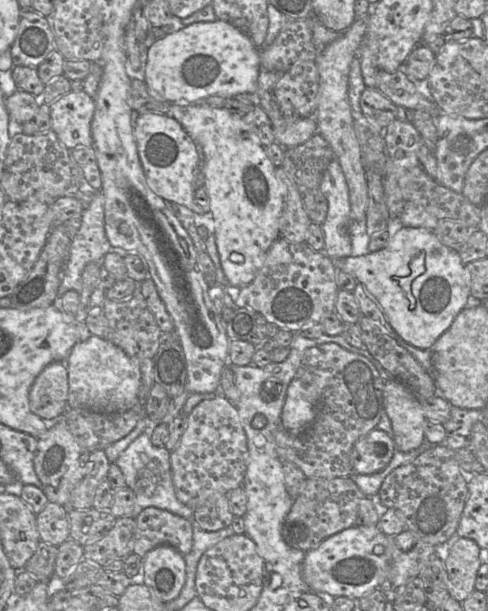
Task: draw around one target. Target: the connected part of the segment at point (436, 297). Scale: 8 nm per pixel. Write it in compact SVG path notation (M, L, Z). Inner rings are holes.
M398 226L394 229L393 234L390 237L389 242L385 248L375 252L369 252L368 254L363 256L351 255L345 258L341 258L340 260L333 260L333 261L335 261L335 266L337 270L342 270L352 275L357 280L357 282L362 283L366 287L366 290L373 296L374 300L382 309L391 327L403 338L404 341L419 349L432 348L432 346L438 340L438 338L451 326L452 322L458 315L458 313L467 306L467 302L470 296L470 290L471 290L470 274L466 270L466 266L462 262L458 251L442 244L440 240L437 238L437 236L435 235L435 233L433 232L433 230L429 230L426 228ZM420 252L425 253L425 266L423 265L423 261L421 259L415 258L415 256Z

